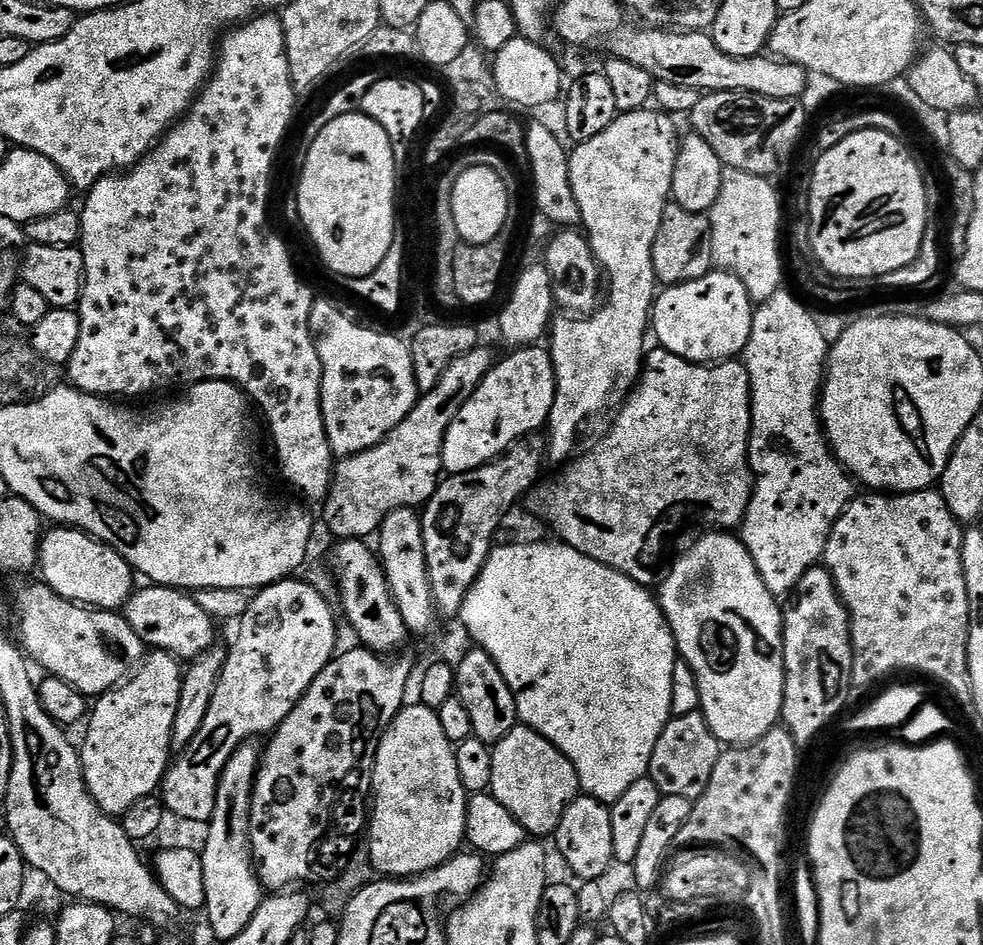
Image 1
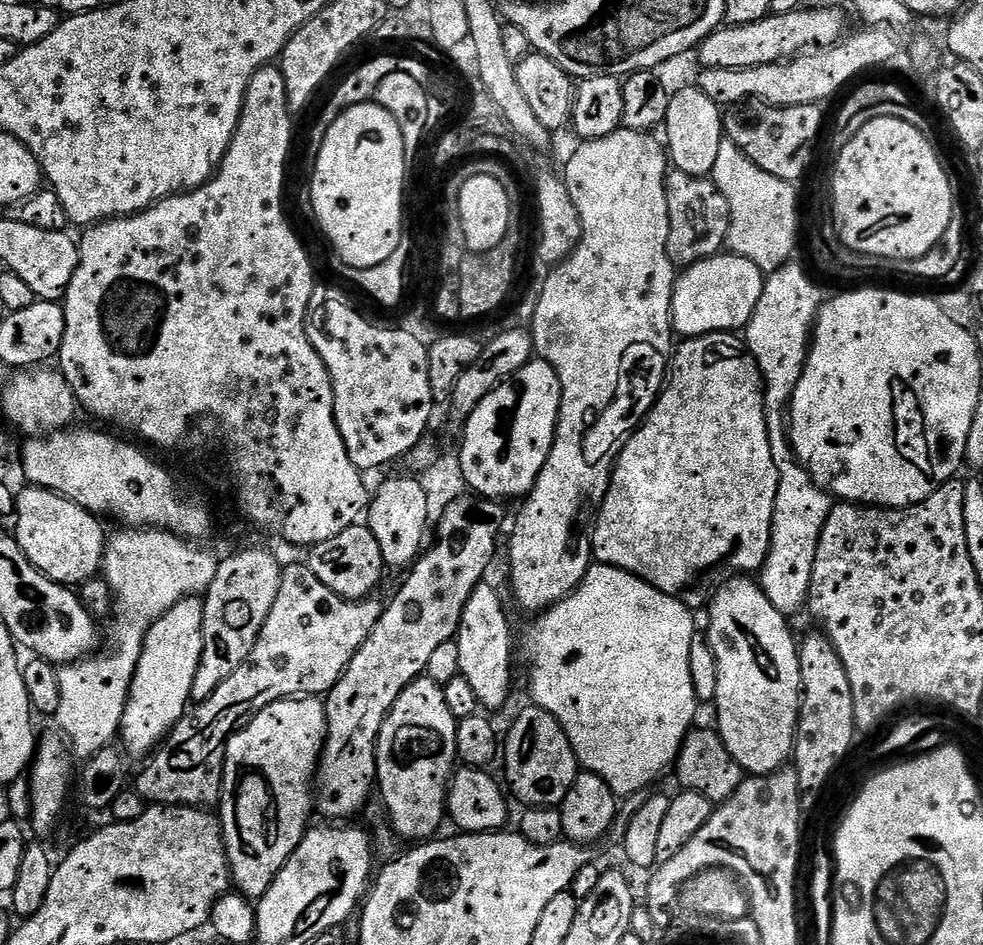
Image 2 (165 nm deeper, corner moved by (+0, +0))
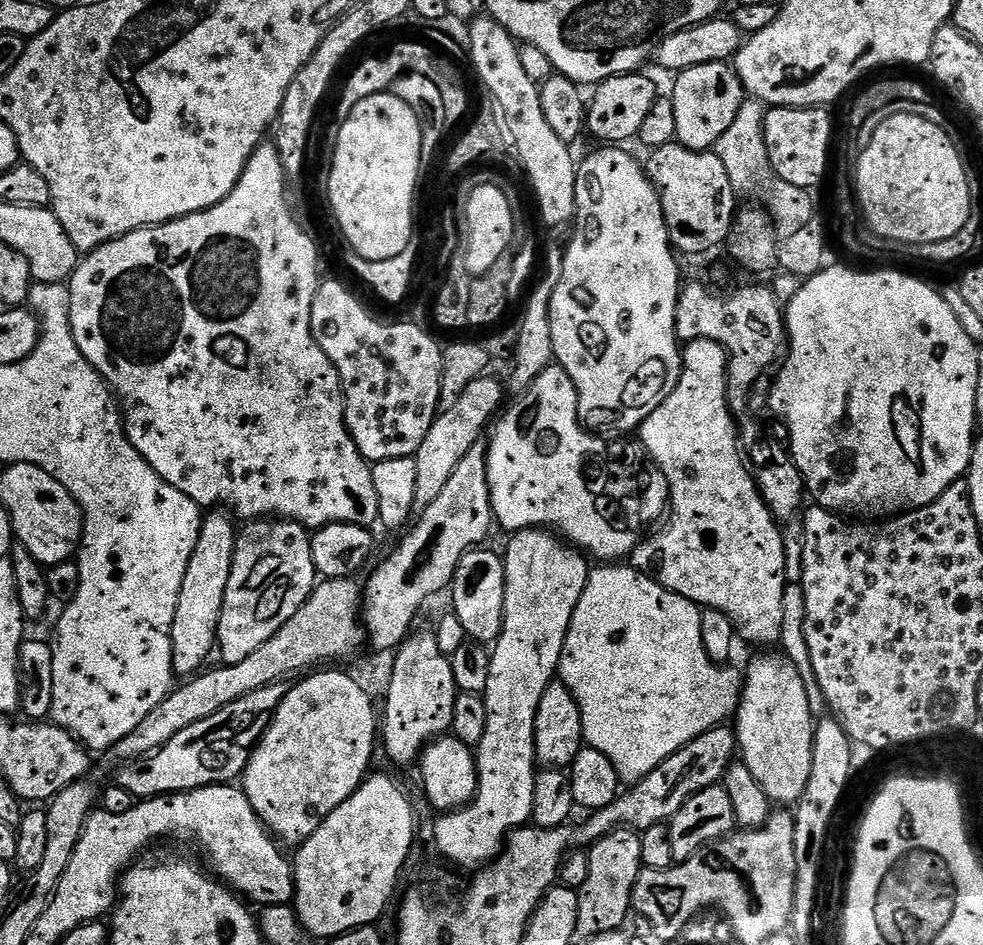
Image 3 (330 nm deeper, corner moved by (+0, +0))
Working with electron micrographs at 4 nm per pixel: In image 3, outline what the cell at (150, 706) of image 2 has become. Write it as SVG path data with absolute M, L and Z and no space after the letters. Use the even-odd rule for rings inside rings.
M224 510L209 511L200 521L198 546L194 546L190 566L186 566L186 578L182 578L182 594L178 594L178 610L174 614L172 623L172 666L177 677L191 678L197 675L209 663L208 655L211 652L213 655L217 647L216 631L220 621L222 602L226 598L226 582L230 582L230 570L234 566L234 550L238 535L238 528L235 526L237 527L233 517Z

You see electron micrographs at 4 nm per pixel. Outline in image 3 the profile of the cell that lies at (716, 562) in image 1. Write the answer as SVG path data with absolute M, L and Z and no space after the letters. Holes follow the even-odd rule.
M760 656L748 672L752 677L743 681L740 707L734 713L739 759L744 759L747 775L756 780L772 802L795 805L804 799L812 769L814 719L804 676L780 656Z

